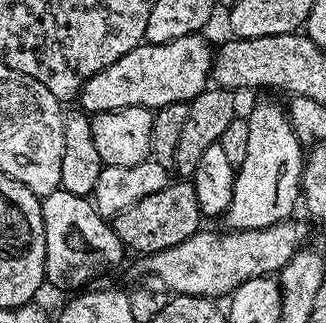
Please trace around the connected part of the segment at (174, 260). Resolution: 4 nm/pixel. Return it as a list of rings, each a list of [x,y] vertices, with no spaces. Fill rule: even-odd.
[[[289,218],[265,228],[224,230],[224,233],[201,230],[186,238],[186,242],[170,246],[170,250],[145,255],[140,268],[163,284],[169,293],[178,296],[227,297],[238,286],[242,286],[242,282],[279,274],[286,262],[290,262],[290,258],[294,258],[294,254],[298,254],[309,243],[309,221],[296,219]]]

